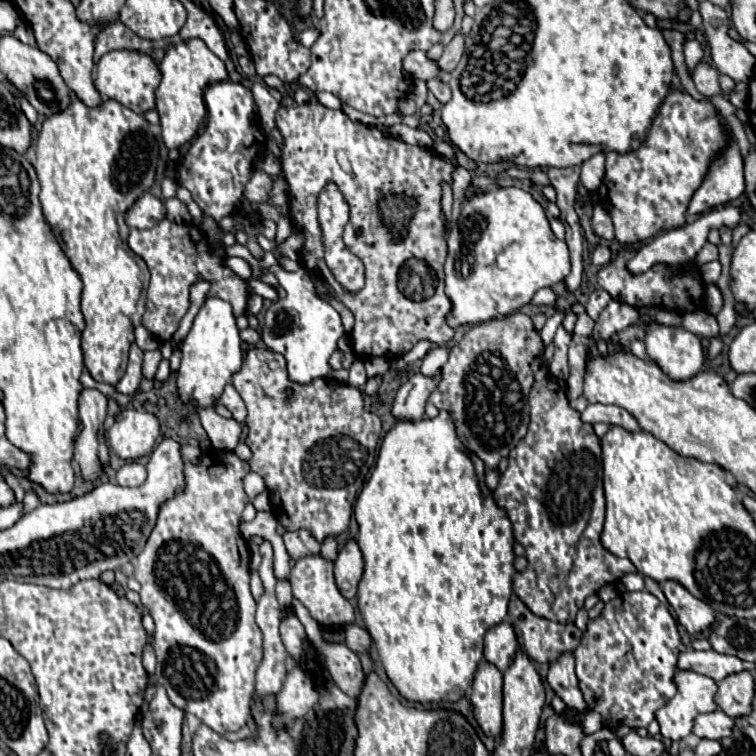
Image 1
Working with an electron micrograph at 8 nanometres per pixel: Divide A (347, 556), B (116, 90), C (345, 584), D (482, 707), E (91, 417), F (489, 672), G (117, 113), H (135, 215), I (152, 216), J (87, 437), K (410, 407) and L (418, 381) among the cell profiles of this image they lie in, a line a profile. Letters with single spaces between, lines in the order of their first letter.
A C
B
D F
E J
G
H I
K L

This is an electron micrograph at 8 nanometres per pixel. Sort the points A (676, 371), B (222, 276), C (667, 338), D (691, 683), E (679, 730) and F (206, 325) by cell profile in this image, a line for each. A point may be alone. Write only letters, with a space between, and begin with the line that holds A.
A C
B
D E
F

